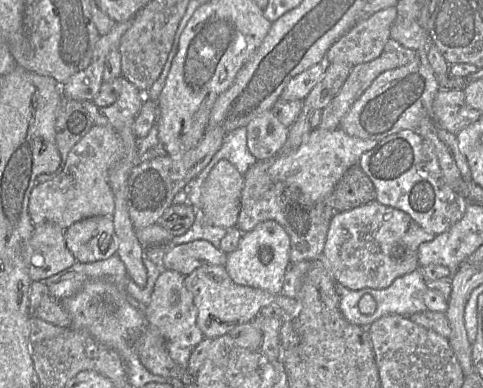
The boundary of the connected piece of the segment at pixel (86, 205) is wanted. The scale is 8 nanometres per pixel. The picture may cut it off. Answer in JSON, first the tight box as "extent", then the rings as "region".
{"extent":[28,125,121,229],"region":[[[93,125],[90,130],[70,149],[62,170],[52,179],[37,183],[31,190],[28,213],[34,226],[54,223],[63,229],[84,218],[93,216],[112,216],[114,195],[107,180],[109,167],[121,155],[121,138],[110,126]]]}

